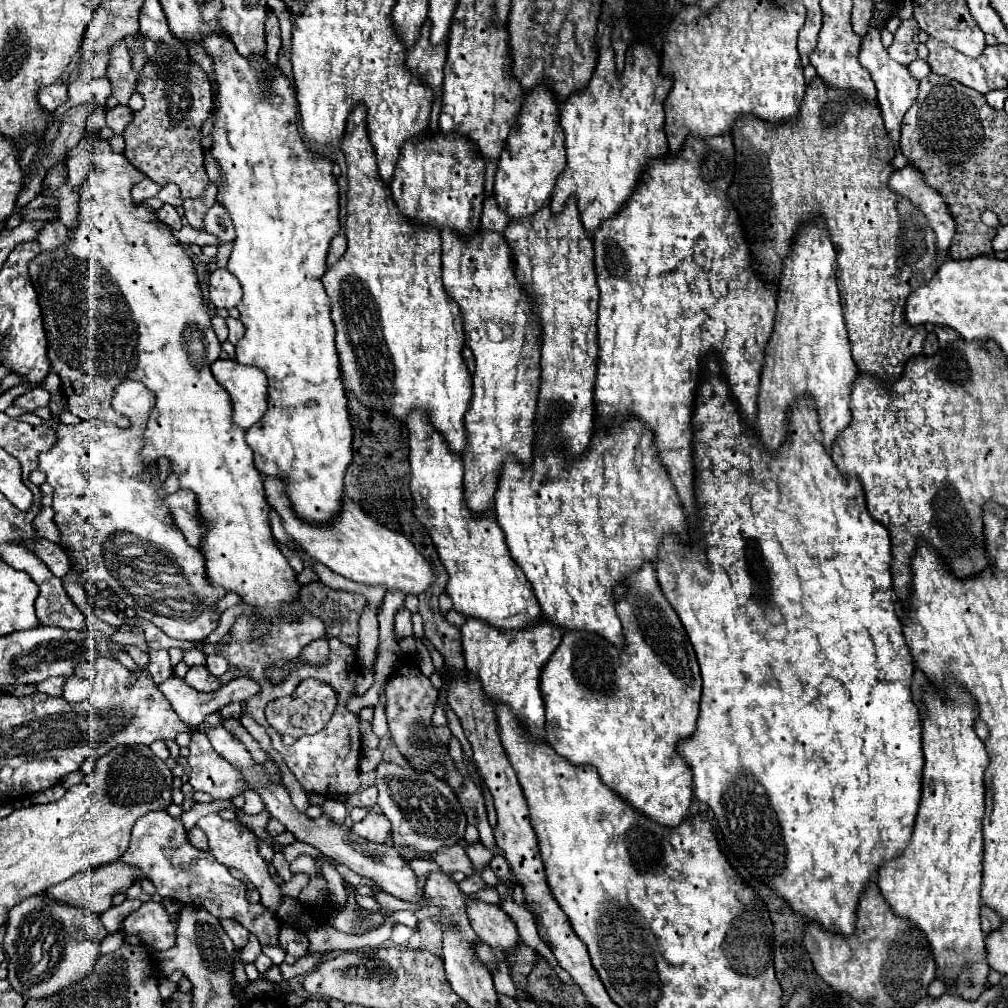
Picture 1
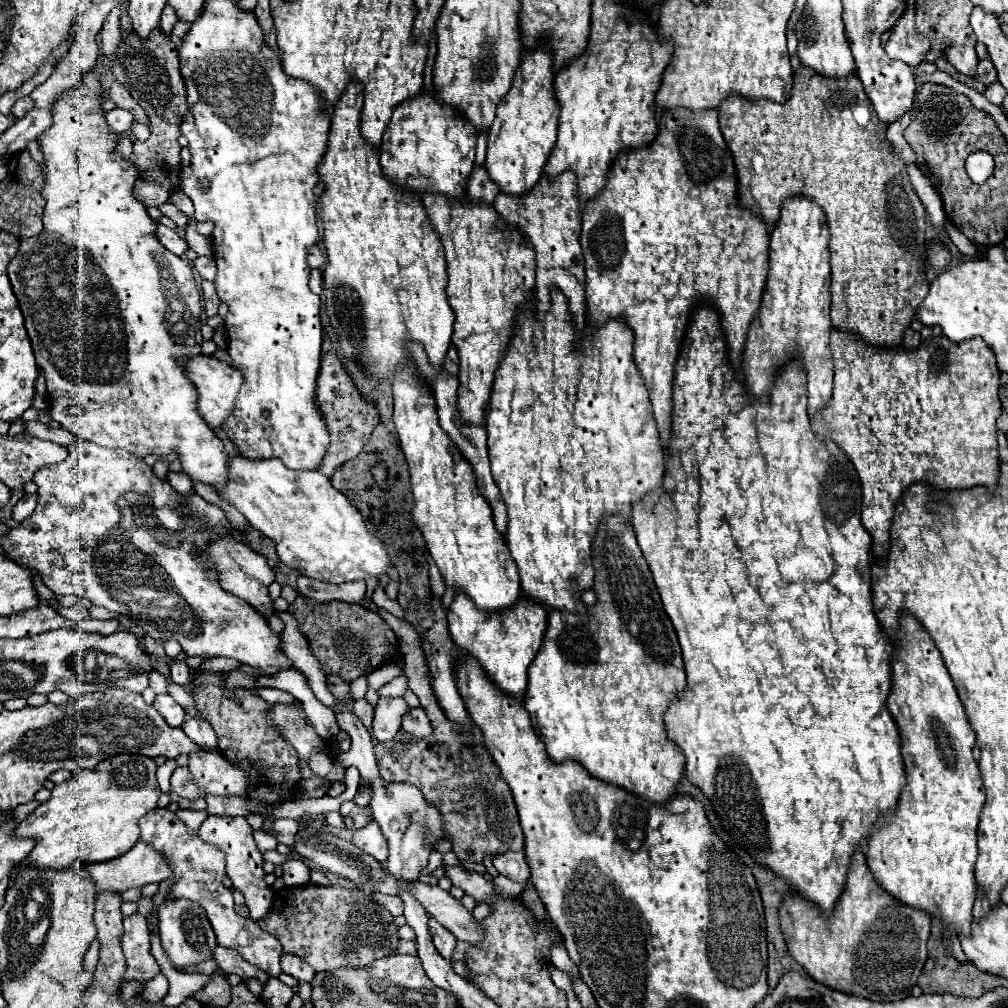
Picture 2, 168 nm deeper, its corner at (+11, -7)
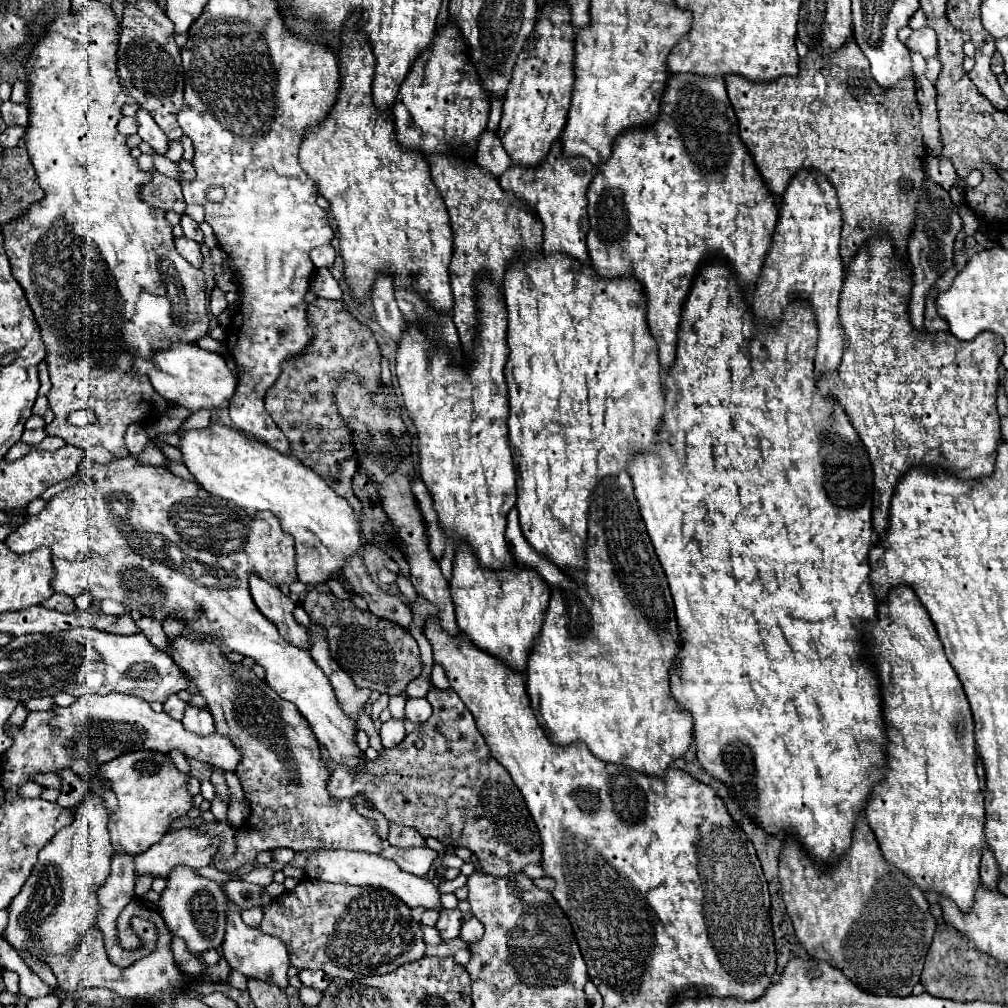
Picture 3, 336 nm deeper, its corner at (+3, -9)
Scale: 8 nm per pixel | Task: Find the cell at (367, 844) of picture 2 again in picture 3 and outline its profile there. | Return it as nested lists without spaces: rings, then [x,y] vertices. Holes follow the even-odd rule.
[[[387,846],[381,852],[383,858],[391,858],[399,864],[401,870],[411,872],[415,876],[427,876],[433,860],[439,856],[435,850],[427,848],[427,846],[419,846],[419,848],[395,848],[395,846]]]

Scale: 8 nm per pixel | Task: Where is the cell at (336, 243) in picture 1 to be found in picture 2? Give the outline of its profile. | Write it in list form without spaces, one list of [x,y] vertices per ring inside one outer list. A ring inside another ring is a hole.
[[[311,246],[309,248],[309,258],[307,258],[311,268],[323,268],[325,266],[325,254],[321,252],[319,246]]]

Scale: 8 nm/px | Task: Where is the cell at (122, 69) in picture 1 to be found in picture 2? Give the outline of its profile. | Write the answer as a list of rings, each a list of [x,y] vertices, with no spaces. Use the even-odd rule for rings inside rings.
[[[113,80],[113,82],[111,82],[111,86],[109,86],[109,90],[107,90],[107,94],[109,94],[109,100],[111,100],[117,108],[129,110],[129,112],[135,116],[135,120],[145,122],[145,124],[149,122],[149,120],[147,120],[147,116],[145,116],[145,112],[143,112],[143,108],[137,104],[137,100],[129,94],[129,90],[127,90],[121,82]]]

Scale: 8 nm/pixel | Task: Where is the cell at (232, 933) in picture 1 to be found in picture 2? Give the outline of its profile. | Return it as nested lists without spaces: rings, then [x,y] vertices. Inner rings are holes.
[[[217,946],[213,950],[213,958],[215,958],[215,962],[219,964],[219,968],[225,974],[233,972],[233,974],[239,974],[243,980],[255,976],[261,982],[267,982],[267,978],[269,978],[267,972],[261,972],[261,970],[253,968],[253,964],[249,964],[243,956],[239,956],[239,952],[233,952],[233,948],[221,948],[221,946]]]

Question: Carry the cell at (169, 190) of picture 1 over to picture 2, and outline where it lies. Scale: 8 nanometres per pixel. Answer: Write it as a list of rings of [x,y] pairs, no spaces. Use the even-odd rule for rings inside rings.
[[[165,202],[165,204],[161,204],[159,210],[161,210],[161,214],[169,216],[179,228],[185,228],[185,224],[187,224],[187,216],[185,216],[173,202]]]

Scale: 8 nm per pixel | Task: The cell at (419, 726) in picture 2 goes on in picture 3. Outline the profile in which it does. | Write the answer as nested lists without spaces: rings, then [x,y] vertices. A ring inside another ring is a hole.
[[[409,698],[405,704],[405,716],[419,726],[431,716],[431,706],[425,698]]]

